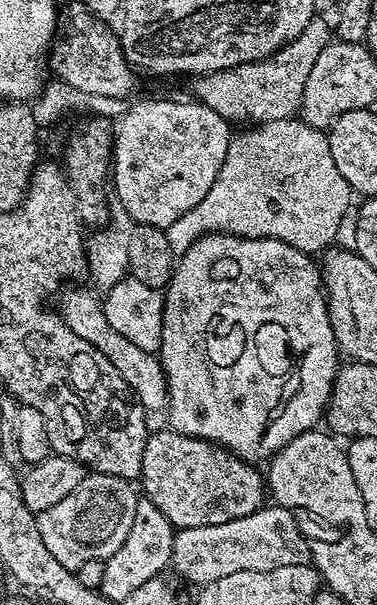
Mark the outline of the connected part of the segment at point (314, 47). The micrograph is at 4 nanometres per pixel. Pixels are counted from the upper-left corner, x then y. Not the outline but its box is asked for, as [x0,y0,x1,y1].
[192,16,333,128]

